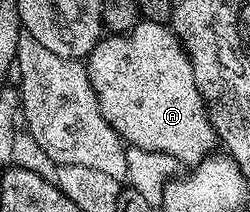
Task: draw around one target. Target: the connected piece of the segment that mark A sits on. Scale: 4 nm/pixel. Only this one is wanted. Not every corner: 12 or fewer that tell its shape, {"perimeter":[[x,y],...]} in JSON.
{"perimeter":[[167,24],[107,34],[84,64],[126,145],[201,163],[214,126]]}

